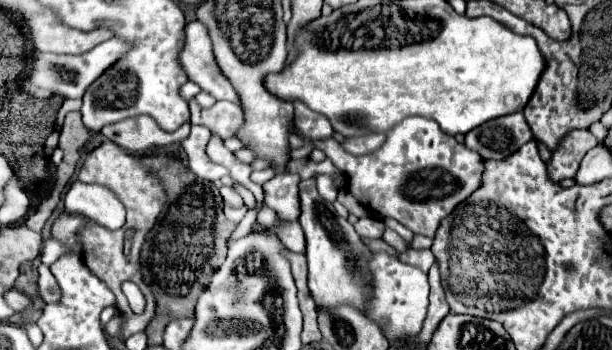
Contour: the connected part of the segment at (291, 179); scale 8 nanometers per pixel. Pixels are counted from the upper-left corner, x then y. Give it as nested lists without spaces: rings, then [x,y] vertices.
[[[278,174],[266,184],[262,184],[264,204],[272,208],[280,220],[294,222],[300,216],[300,198],[298,198],[298,174]]]

